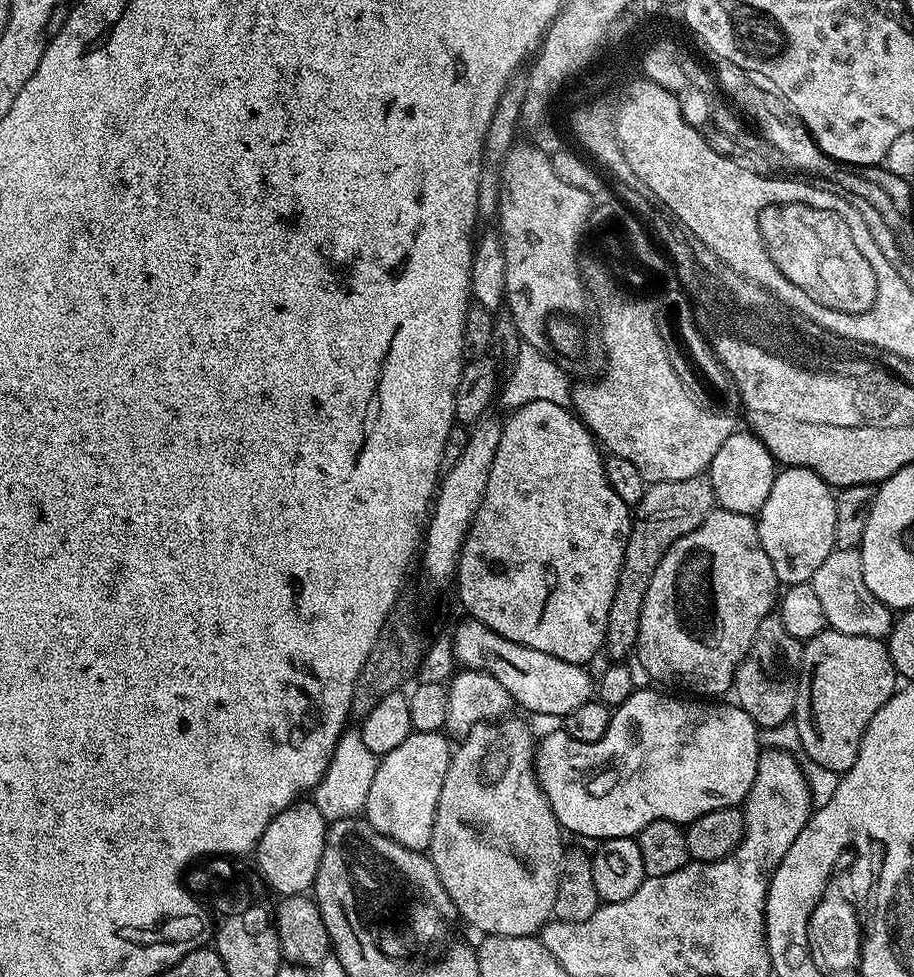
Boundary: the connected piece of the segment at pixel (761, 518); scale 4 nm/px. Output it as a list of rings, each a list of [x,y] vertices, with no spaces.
[[[791,466],[777,471],[774,486],[770,486],[770,498],[760,507],[756,529],[762,550],[766,550],[766,558],[770,558],[770,566],[774,566],[774,574],[781,585],[809,583],[818,566],[826,562],[836,548],[835,513],[833,489],[817,472]]]

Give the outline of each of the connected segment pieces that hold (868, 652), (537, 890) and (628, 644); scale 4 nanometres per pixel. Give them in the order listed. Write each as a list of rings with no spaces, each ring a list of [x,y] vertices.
[[[825,630],[803,645],[804,657],[800,659],[800,688],[796,691],[794,721],[801,739],[802,752],[809,760],[839,774],[846,773],[854,766],[866,726],[870,718],[882,710],[882,706],[896,693],[898,677],[896,667],[888,653],[888,645],[875,636],[855,636]]]
[[[497,718],[486,724],[474,726],[468,737],[459,741],[458,747],[452,753],[452,761],[446,770],[446,782],[442,782],[442,794],[438,794],[438,806],[434,814],[434,830],[430,838],[430,846],[427,855],[430,857],[434,870],[450,898],[454,902],[459,919],[473,924],[480,934],[490,936],[536,936],[540,929],[553,919],[556,910],[556,895],[562,875],[562,865],[566,860],[566,848],[564,852],[565,833],[556,821],[556,815],[548,801],[548,796],[540,788],[536,781],[536,758],[537,741],[532,740],[532,728],[524,720],[508,720],[509,718]]]
[[[707,475],[682,478],[674,482],[652,482],[645,487],[642,502],[634,506],[632,529],[622,558],[622,570],[618,574],[618,586],[614,590],[614,602],[610,602],[608,625],[604,635],[603,651],[612,662],[624,662],[633,655],[638,638],[638,626],[642,614],[642,602],[646,602],[646,590],[658,562],[678,538],[690,534],[714,510],[716,495]]]

